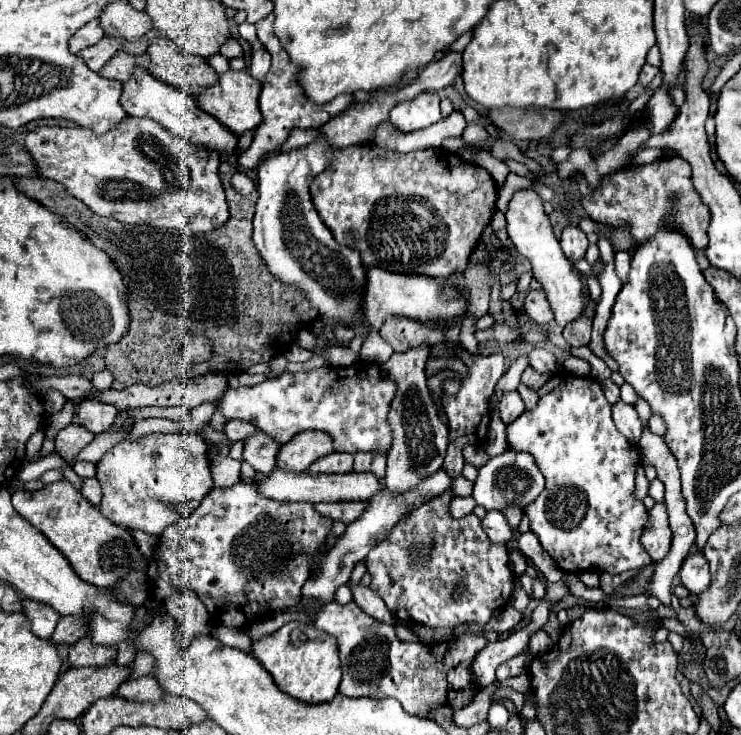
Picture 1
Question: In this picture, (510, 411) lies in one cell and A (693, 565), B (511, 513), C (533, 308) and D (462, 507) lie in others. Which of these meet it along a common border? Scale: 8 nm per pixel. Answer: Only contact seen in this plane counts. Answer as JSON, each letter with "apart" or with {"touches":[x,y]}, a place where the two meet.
{"A":"apart","B":"apart","C":"apart","D":"apart"}

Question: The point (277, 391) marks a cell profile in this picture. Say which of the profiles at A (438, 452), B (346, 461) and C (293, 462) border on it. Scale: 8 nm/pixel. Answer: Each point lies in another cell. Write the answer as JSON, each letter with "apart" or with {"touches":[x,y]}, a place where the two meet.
{"A":{"touches":[390,406]},"B":{"touches":[344,452]},"C":{"touches":[313,429]}}

